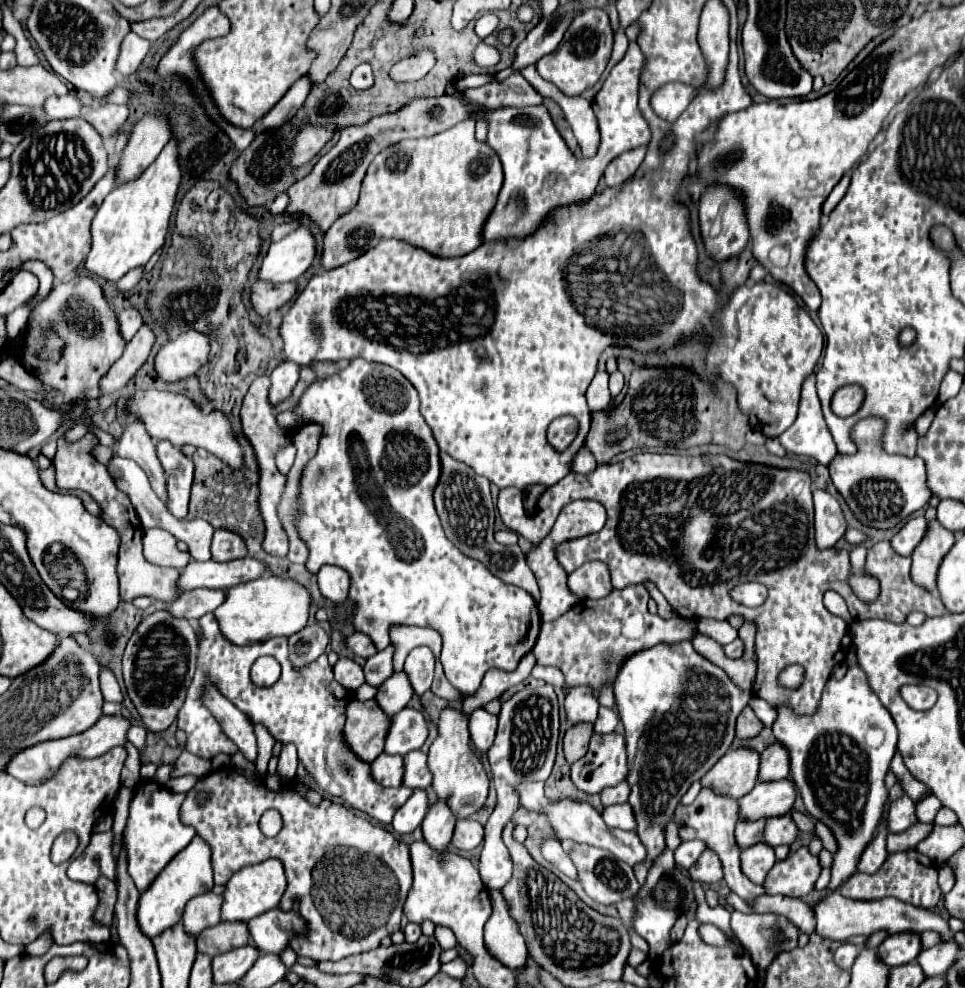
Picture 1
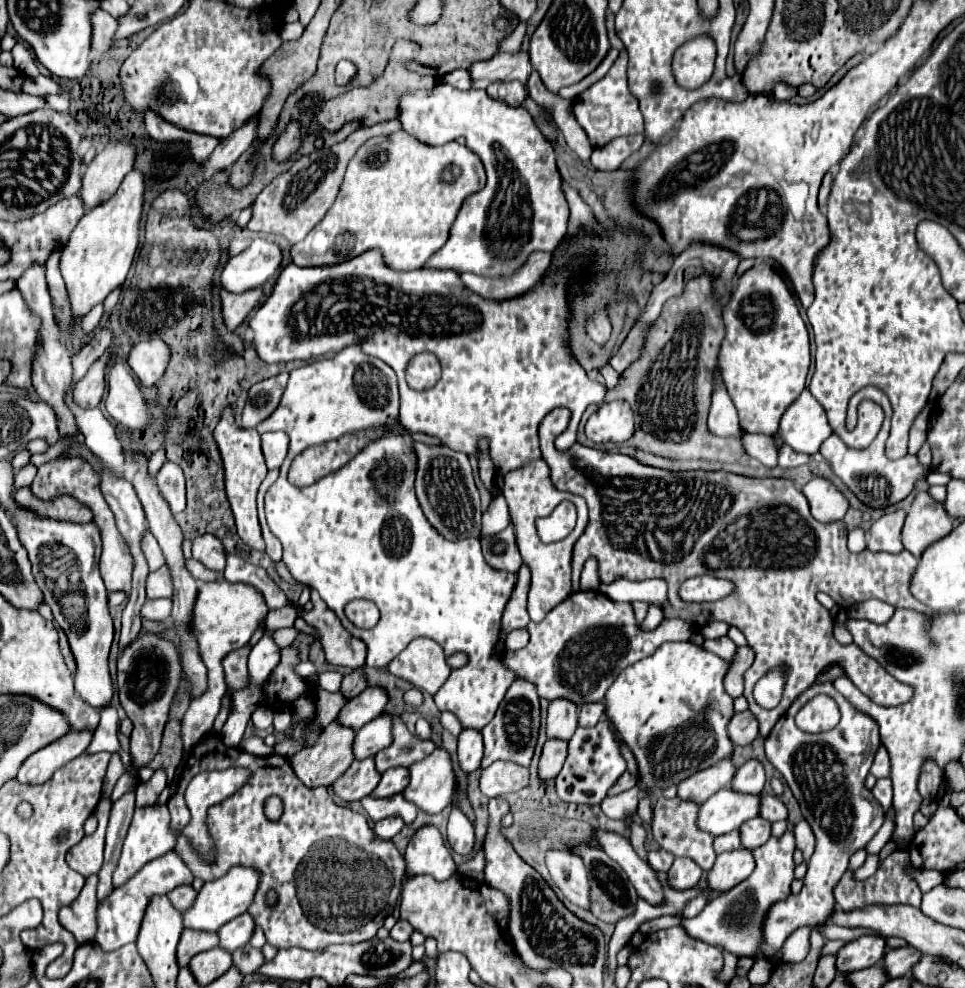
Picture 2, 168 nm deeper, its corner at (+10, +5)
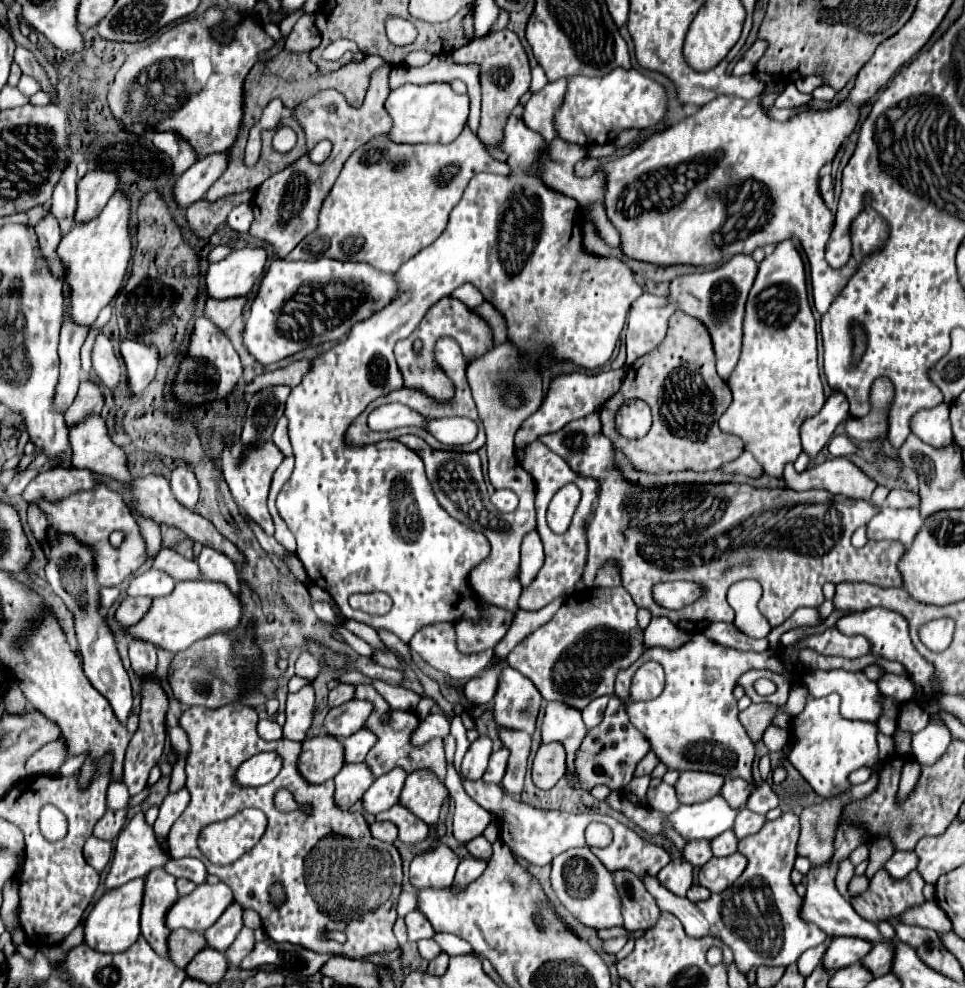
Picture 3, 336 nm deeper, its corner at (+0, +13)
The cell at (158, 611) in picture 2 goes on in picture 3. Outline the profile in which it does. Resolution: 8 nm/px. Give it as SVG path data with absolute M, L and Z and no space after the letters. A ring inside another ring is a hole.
M127 597L121 601L115 617L123 623L123 625L135 625L141 621L141 617L151 609L153 599L151 597Z

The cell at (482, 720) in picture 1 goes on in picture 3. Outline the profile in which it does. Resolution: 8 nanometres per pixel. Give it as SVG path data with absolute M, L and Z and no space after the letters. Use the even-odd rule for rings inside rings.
M479 735L469 751L465 753L465 759L463 759L463 775L469 777L469 779L481 779L485 769L487 769L487 763L489 763L489 757L493 753L493 741L487 737L487 735Z

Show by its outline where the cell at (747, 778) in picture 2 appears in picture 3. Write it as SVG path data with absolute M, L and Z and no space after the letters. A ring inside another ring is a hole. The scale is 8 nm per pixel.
M733 777L733 779L727 779L723 789L721 789L721 795L727 799L727 803L731 803L731 807L743 807L749 799L749 795L755 791L757 783L755 781L745 781L741 777Z

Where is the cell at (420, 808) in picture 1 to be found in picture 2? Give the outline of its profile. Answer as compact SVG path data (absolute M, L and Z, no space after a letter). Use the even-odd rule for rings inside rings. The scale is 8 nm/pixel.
M383 819L373 825L373 833L379 839L393 839L401 831L401 827L403 827L401 819Z

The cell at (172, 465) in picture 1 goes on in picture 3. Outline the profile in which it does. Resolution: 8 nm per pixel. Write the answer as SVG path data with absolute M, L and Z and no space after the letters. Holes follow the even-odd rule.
M189 467L173 469L171 489L173 489L173 495L179 503L183 503L187 509L195 509L195 503L199 497L199 483Z

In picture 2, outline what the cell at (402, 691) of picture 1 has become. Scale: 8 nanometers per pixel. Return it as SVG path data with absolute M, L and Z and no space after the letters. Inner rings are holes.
M367 687L361 695L357 695L355 699L351 699L343 705L343 709L339 711L335 721L343 727L357 731L363 725L367 725L369 721L373 721L375 717L379 717L383 713L385 705L387 705L385 689Z

